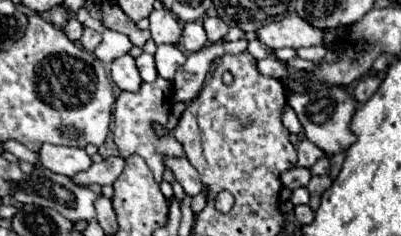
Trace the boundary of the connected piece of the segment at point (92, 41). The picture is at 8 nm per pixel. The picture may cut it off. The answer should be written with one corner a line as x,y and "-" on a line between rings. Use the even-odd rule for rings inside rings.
85,29
83,31
83,37
81,37
81,45
87,49
87,51
95,51
95,47
101,43
101,33
99,31
93,31
93,29

